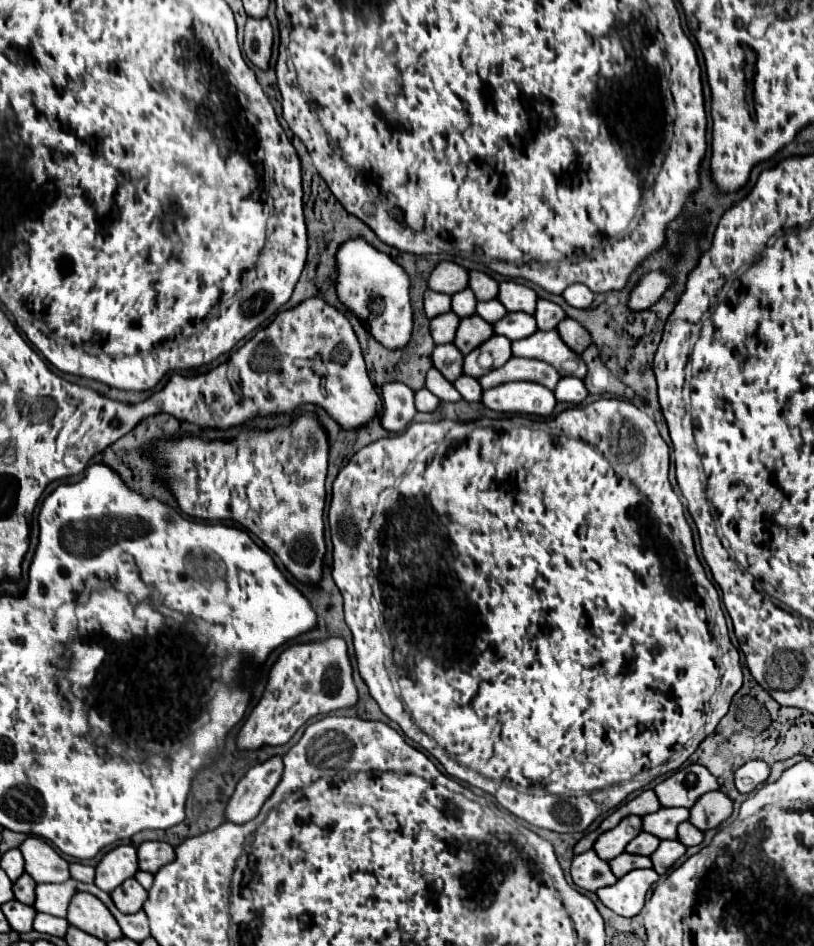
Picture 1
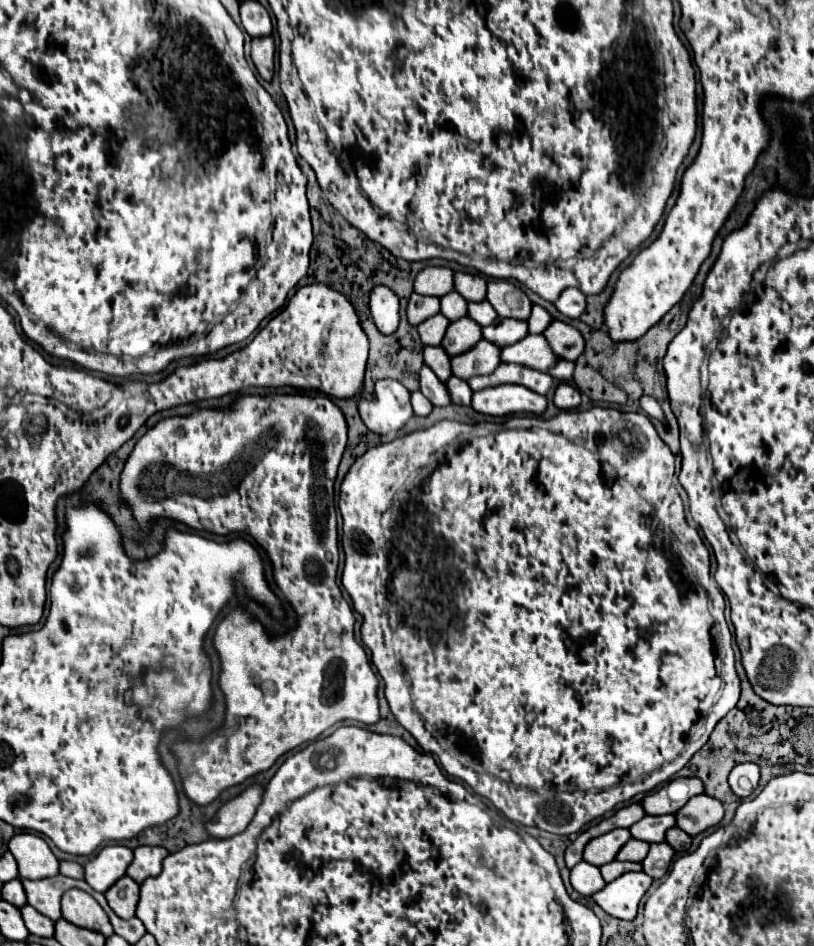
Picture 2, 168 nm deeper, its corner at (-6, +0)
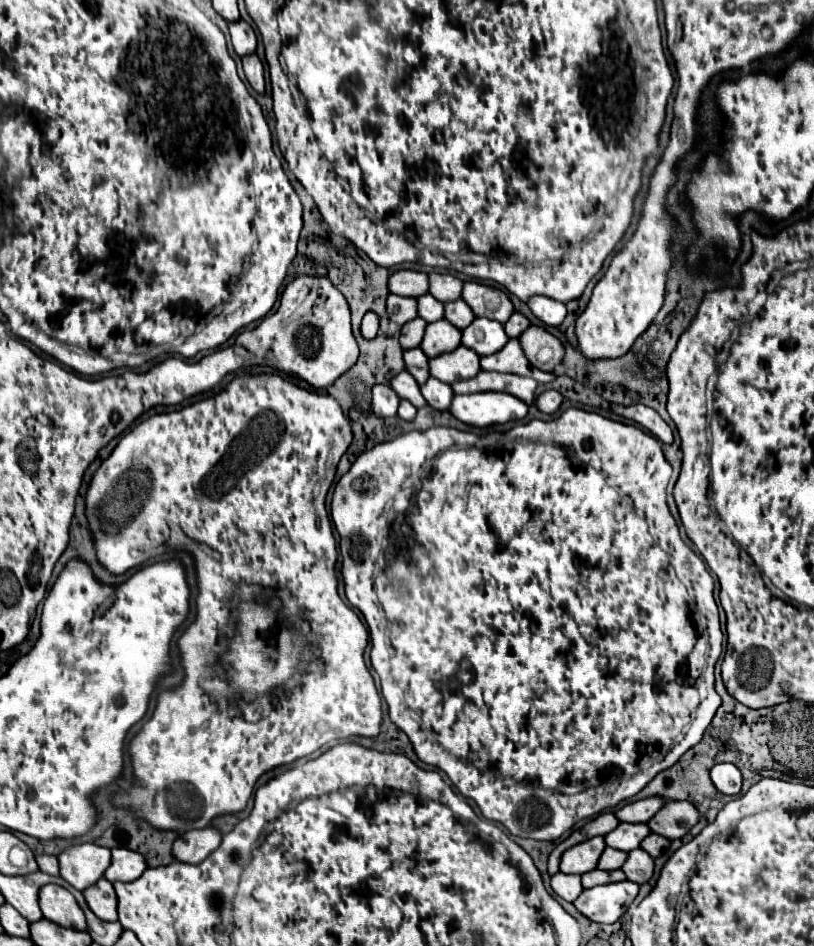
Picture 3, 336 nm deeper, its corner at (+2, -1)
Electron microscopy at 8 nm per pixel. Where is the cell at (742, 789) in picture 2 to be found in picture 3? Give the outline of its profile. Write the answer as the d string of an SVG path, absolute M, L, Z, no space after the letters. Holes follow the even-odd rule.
M715 764L711 768L711 782L721 794L739 794L741 790L741 772L733 764Z

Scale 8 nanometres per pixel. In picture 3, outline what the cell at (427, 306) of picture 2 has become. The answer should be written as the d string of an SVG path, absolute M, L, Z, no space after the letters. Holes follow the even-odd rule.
M389 294L389 296L387 296L387 314L389 314L389 320L391 320L391 322L403 326L405 322L417 318L415 300L413 300L413 298L405 298L405 296Z

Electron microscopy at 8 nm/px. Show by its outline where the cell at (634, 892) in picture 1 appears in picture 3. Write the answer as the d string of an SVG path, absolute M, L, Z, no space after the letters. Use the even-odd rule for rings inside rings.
M629 880L607 884L607 886L595 886L583 890L581 896L573 902L573 906L591 922L613 924L625 914L629 904L635 900L637 892L639 886Z

